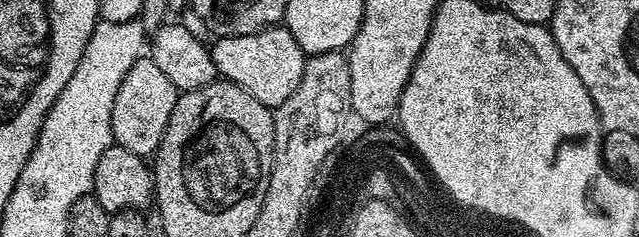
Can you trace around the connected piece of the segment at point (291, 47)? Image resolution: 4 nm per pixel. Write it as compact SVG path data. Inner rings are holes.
M273 25L251 35L216 37L214 42L215 46L210 47L210 52L216 75L237 84L268 108L285 104L285 100L293 96L297 84L301 84L307 58L297 40L293 40L291 33L282 25Z

